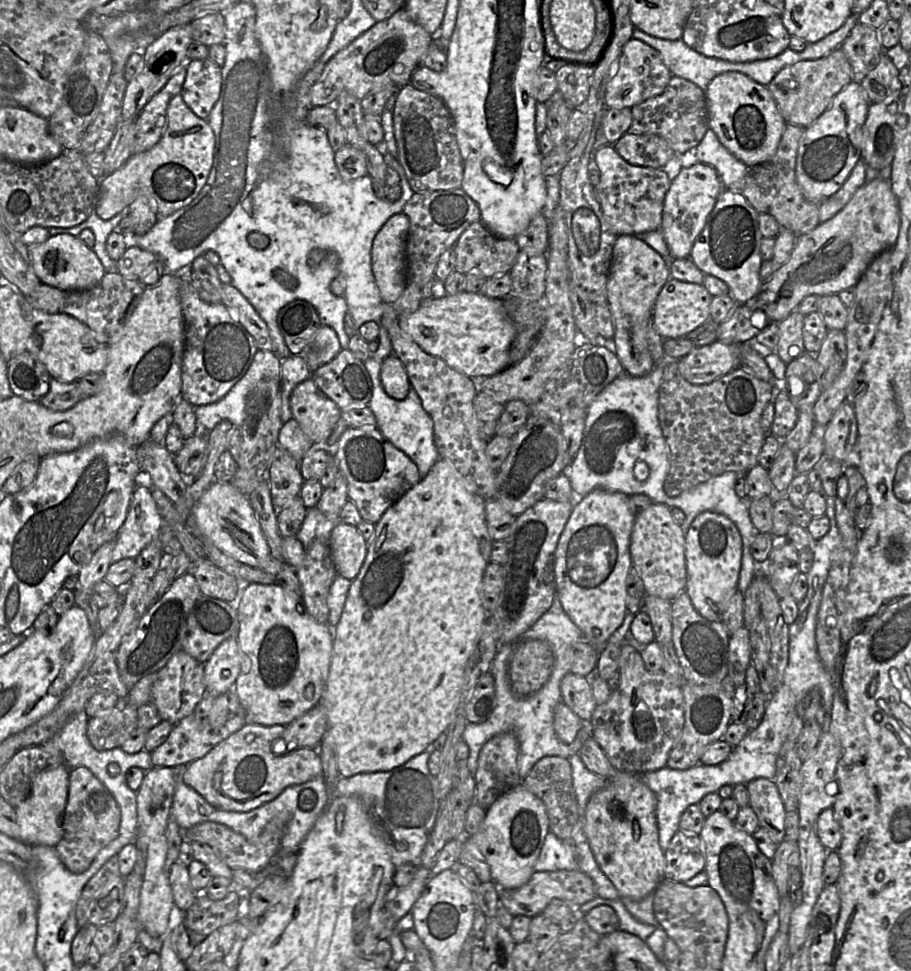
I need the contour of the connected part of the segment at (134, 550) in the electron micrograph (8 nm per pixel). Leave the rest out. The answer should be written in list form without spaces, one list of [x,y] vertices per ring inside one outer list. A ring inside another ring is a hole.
[[[137,486],[132,497],[127,517],[120,527],[110,564],[124,558],[136,558],[143,548],[158,538],[162,517],[145,486]]]

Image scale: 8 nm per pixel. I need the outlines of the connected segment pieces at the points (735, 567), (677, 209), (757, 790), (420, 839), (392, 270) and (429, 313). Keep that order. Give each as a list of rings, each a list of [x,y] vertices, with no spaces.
[[[706,511],[691,523],[685,536],[686,593],[697,612],[709,621],[721,621],[730,599],[738,591],[742,539],[736,525],[726,516]]]
[[[688,160],[688,165],[682,166],[671,173],[671,184],[665,195],[660,231],[669,248],[671,259],[688,258],[693,243],[704,229],[707,218],[713,210],[717,198],[724,190],[718,172],[712,166],[698,161]]]
[[[756,778],[746,784],[749,805],[757,815],[759,826],[765,828],[774,843],[785,839],[786,810],[774,780]]]
[[[446,732],[441,733],[431,749],[391,771],[360,773],[338,779],[336,795],[354,796],[361,800],[375,830],[386,843],[396,868],[403,864],[419,865],[421,854],[436,824],[441,801],[436,777],[428,769],[428,759],[432,750],[443,749],[446,738]]]
[[[400,212],[384,223],[373,240],[372,271],[383,301],[391,305],[408,284],[405,258],[408,232],[409,219]]]
[[[467,291],[442,298],[431,297],[422,299],[415,312],[398,315],[398,319],[401,329],[422,350],[468,377],[489,377],[511,366],[509,351],[516,326],[502,299]]]

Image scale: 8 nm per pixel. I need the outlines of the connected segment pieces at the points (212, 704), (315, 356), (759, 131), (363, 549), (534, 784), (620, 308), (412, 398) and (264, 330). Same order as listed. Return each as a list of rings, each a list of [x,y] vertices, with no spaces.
[[[234,688],[217,696],[205,694],[194,711],[174,725],[166,741],[151,752],[152,763],[159,768],[187,766],[245,725],[245,710]]]
[[[321,325],[313,341],[301,355],[310,371],[313,372],[330,362],[340,351],[340,342],[334,329],[327,325]]]
[[[740,72],[716,76],[705,90],[708,127],[721,144],[747,167],[770,160],[787,125],[770,91]]]
[[[339,522],[331,532],[328,545],[337,574],[354,580],[367,555],[367,541],[357,527]]]
[[[557,756],[543,757],[533,766],[521,784],[543,802],[549,820],[549,831],[559,839],[568,841],[578,821],[578,802],[569,760]]]
[[[619,235],[614,243],[606,289],[614,335],[610,345],[626,374],[644,377],[654,368],[648,342],[647,328],[657,296],[670,279],[669,260],[647,245],[636,235]]]
[[[370,355],[363,362],[372,382],[372,396],[367,406],[375,415],[377,429],[416,464],[422,479],[440,458],[434,442],[433,420],[422,407],[421,400],[411,385],[408,395],[403,400],[396,400],[387,395],[380,378],[382,361]]]
[[[232,284],[222,285],[221,304],[234,315],[253,337],[258,350],[274,352],[274,344],[265,321]]]

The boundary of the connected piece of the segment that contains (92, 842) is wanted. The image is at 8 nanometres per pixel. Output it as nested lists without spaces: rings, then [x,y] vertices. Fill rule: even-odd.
[[[88,768],[71,769],[62,837],[55,846],[65,867],[76,874],[87,870],[99,851],[118,835],[120,820],[120,808],[111,791]]]

